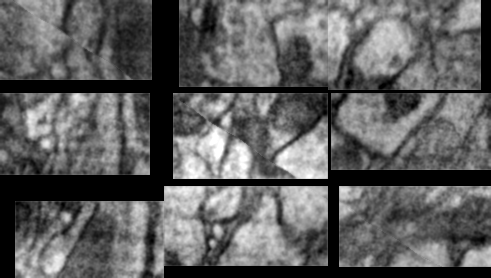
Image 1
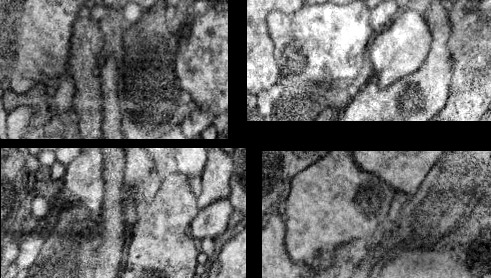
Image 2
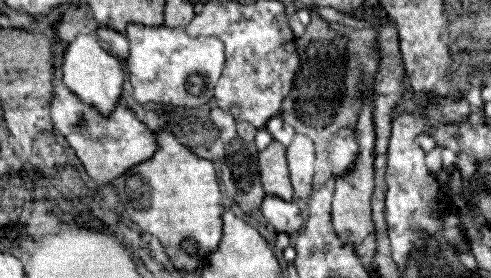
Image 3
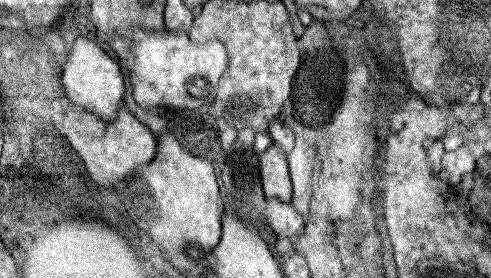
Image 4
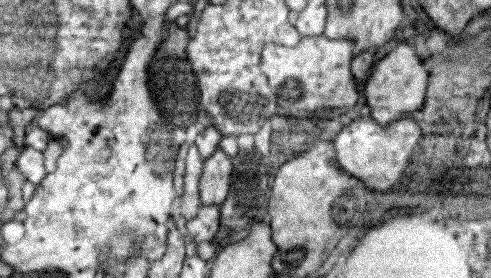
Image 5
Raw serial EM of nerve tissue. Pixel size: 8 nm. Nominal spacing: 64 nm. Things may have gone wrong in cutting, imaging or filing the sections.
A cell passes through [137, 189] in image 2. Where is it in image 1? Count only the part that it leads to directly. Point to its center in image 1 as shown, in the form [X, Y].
[138, 143]

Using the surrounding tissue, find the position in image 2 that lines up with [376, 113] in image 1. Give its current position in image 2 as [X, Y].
[384, 116]

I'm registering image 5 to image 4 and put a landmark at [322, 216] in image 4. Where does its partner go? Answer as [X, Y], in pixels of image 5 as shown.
[168, 216]

